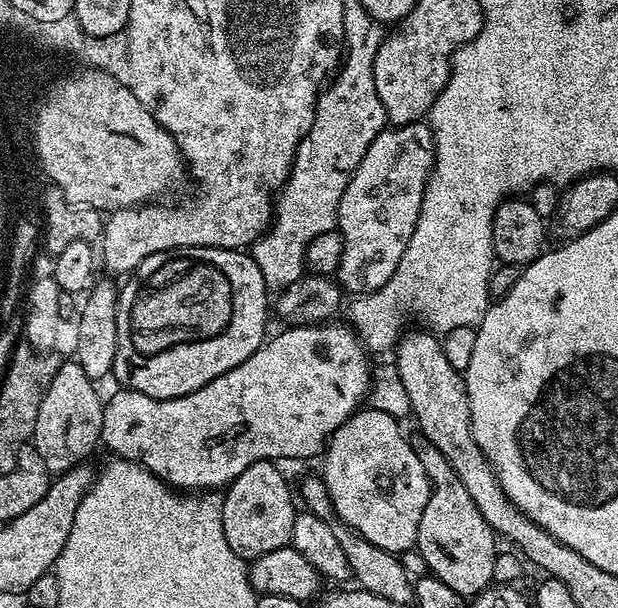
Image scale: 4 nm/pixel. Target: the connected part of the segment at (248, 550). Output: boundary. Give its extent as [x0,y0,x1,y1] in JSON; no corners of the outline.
[221,461,298,563]

